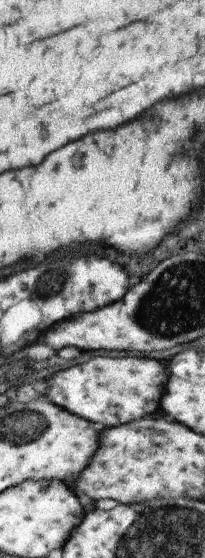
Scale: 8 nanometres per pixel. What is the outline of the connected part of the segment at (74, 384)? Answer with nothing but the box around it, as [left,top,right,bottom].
[44,356,168,429]

